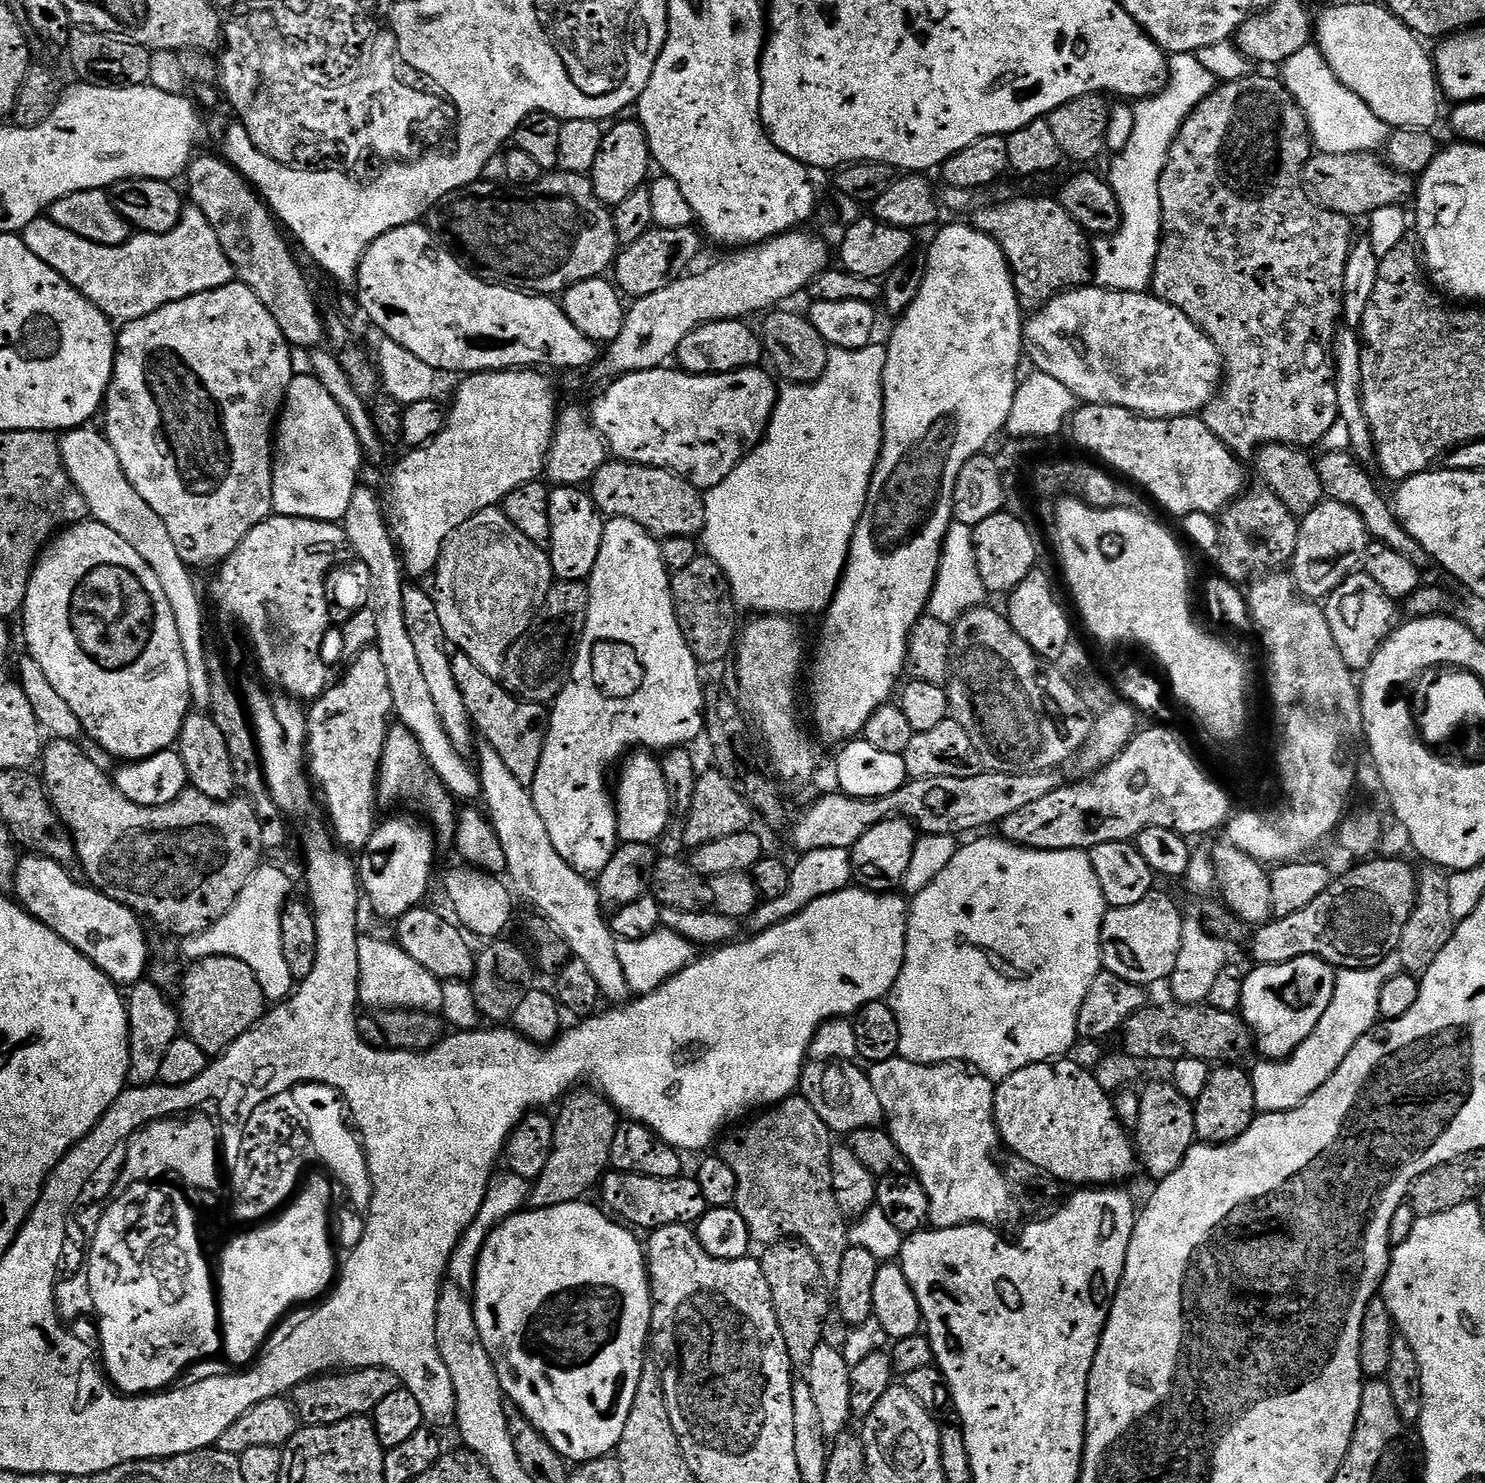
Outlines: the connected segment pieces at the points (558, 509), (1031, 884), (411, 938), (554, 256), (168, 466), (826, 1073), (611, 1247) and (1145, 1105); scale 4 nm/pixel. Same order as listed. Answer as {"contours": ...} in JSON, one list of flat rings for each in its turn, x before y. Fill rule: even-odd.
{"contours":[[[556,486,549,491,548,505,550,506,550,538,546,545,548,560,552,564,552,575,556,580,587,581,594,570,594,562,598,562,598,550,602,550,602,534,606,517,600,507,594,502,591,491,583,487,565,488]],[[924,834,917,839,914,857,901,884,907,895,917,894,917,896,911,897,910,900,902,970,886,1002,894,1010,894,1018,898,1018,900,1056,903,1059,919,1064,959,1062,971,1066,987,1080,999,1082,1031,1064,1046,1064,1057,1058,1067,1057,1071,1053,1068,1051,1078,1044,1076,1035,1078,1014,1082,1010,1082,1002,1086,1002,1086,990,1090,990,1090,982,1094,982,1094,978,1102,970,1100,935,1106,905,1102,886,1098,886,1098,878,1094,875,1094,866,1090,866,1087,851,1064,848,1061,852,1039,852,1033,848,1022,848,995,835,994,837,988,835,992,834,969,839,972,841,962,845,957,852,956,843,958,842,952,836]],[[428,906,412,908,406,915,400,917,395,925,395,928,397,927,395,939,400,949,410,958,414,958,419,966,424,966,440,982,468,982,476,973,474,948,472,952,471,946,468,945,469,937,451,919,449,920,443,920,438,913,431,912]],[[559,170,549,171,541,175,538,182,527,184,525,188,515,186,505,186,500,182,477,182,467,184,464,188,459,188,457,192,451,192,443,196,431,210,426,214,426,227,436,237,436,241,441,246,448,249,449,252,458,257,464,267,469,268,480,276,483,280,490,280,493,284,505,284,507,288,518,288,521,292,530,292,533,294,560,294,571,284,577,284,583,280,594,280,605,275,604,272,613,267,616,253,618,251,618,241,614,222,612,221,611,211,594,194,594,186,587,175,579,176,573,172,562,172]],[[239,282,222,286,218,290,206,290,202,294,194,294,190,298,182,298,178,302,170,302,154,314,146,314,146,318,127,321,119,329,116,337,116,361,112,367,112,382,108,386,106,407,103,409,104,425,102,431,107,436,110,446,114,446,114,454,118,454,118,462,122,462,122,470,126,478,142,494,142,502,166,522,166,530,170,539,178,549,182,562,186,562,193,570,223,564,224,559,258,526,273,515,272,511,272,450,274,447,274,429,278,417,284,407,284,396,293,374,290,366,290,354,293,345,282,334,278,322,274,322,274,314,258,302,258,294]],[[809,1059,800,1075,799,1095,826,1122,826,1126,836,1134,847,1134,854,1130,879,1128,884,1124,882,1102,878,1102,878,1094,874,1094,874,1086,870,1086,867,1071,856,1062,846,1060,814,1060]],[[575,1200,562,1206,521,1210,506,1218,482,1246,476,1271,476,1287,470,1292,474,1318,478,1322,478,1334,482,1334,482,1346,486,1346,486,1354,490,1354,494,1362,494,1370,505,1397,518,1406,520,1413,544,1435,546,1442,550,1442,550,1446,554,1446,554,1450,558,1450,558,1454,562,1454,569,1462,607,1456,622,1438,626,1418,630,1418,630,1406,634,1406,634,1390,638,1390,638,1378,642,1378,642,1366,646,1359,644,1347,647,1344,649,1347,652,1327,652,1289,646,1252,641,1241,640,1244,636,1241,637,1233,631,1227,617,1222,607,1211,599,1207,596,1209,588,1203]],[[1167,1079,1156,1080,1140,1092,1138,1126,1134,1130,1134,1147,1138,1153,1138,1164,1148,1171,1152,1182,1165,1180,1178,1166,1182,1166,1184,1155,1197,1143,1193,1101,1184,1097]]]}

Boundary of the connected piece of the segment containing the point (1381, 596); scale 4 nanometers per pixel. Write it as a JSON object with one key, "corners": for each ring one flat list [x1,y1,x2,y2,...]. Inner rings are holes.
{"corners":[[1363,570,1347,576,1323,601,1322,607,1326,622,1330,622,1330,634,1334,634,1334,642,1338,642,1342,662,1346,662,1346,666,1356,674,1363,673,1370,666,1376,651,1388,641,1398,624,1397,601,1391,600,1386,590,1382,590,1382,586,1378,586,1378,582]]}

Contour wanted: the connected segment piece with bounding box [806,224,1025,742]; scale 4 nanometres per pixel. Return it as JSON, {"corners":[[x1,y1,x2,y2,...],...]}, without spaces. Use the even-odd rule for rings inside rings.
{"corners":[[948,224,932,240,928,248,928,256,924,260,924,277,922,290,918,290,918,298,910,302,903,316,895,321,896,329,892,337,886,340,888,357,884,367,884,441,880,447,880,461,876,464,874,474,870,478,870,486,866,494,866,506,860,515,858,526,852,535,848,550,848,561,844,563,844,573,840,575,840,584,836,587,831,601,823,613,824,621,820,624,820,641,816,644,816,657,811,657,812,685,807,685,806,700,812,703,812,720,816,728,828,740,847,741,863,733,866,722,870,722,870,714,893,699,898,685,901,683,908,663,908,639,914,626,921,616,928,611,928,601,932,599,932,591,936,585,936,575,940,572,940,556,944,552,944,540,948,530,954,523,952,514,952,495,958,474,970,458,981,455,984,448,991,442,992,436,1003,433,1008,426,1010,406,1014,406,1014,394,1018,383,1016,371,1022,364,1024,351,1024,322,1020,316,1022,305,1020,295,1012,281,1012,271,1008,269,1008,260,1004,257,996,241,980,231,979,227,968,224]]}

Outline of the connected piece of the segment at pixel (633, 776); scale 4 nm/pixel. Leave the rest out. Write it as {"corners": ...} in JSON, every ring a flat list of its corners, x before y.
{"corners":[[636,750,625,755,619,765,620,777,614,780,616,835,626,844,655,845,656,839,667,830,668,820,673,819,666,778,662,778,660,760,652,756,655,755,648,750]]}

